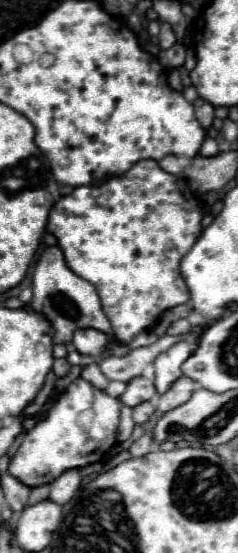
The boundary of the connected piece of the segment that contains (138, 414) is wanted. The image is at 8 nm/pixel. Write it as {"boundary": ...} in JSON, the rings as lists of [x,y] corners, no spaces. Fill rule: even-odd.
{"boundary":[[[145,401],[145,403],[139,403],[135,409],[133,409],[133,421],[135,423],[145,423],[151,415],[153,415],[155,407],[151,401]]]}

